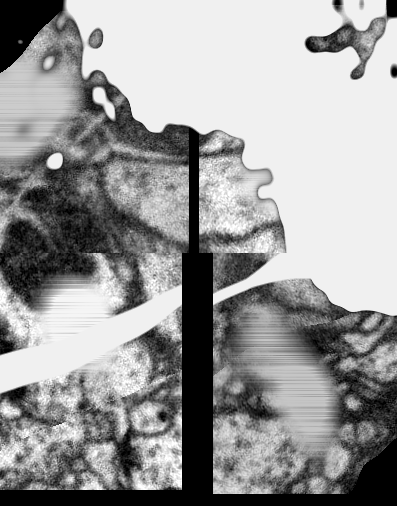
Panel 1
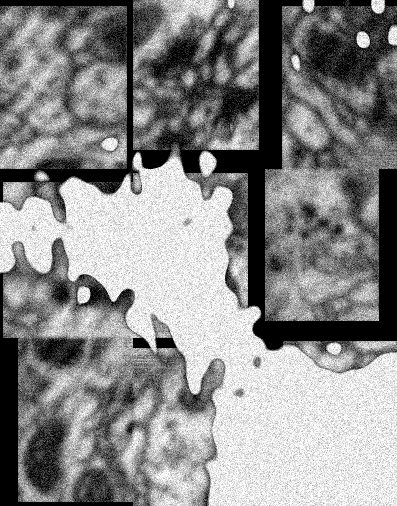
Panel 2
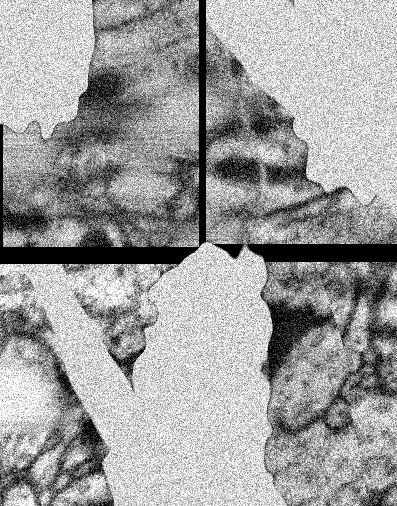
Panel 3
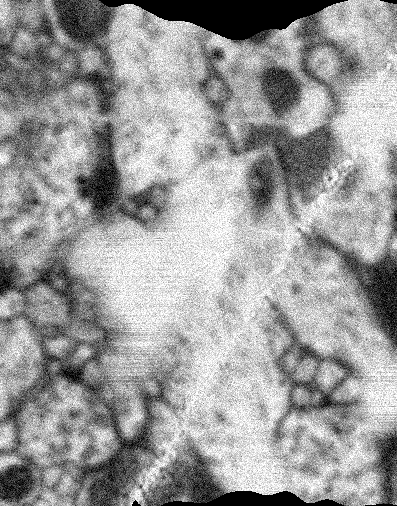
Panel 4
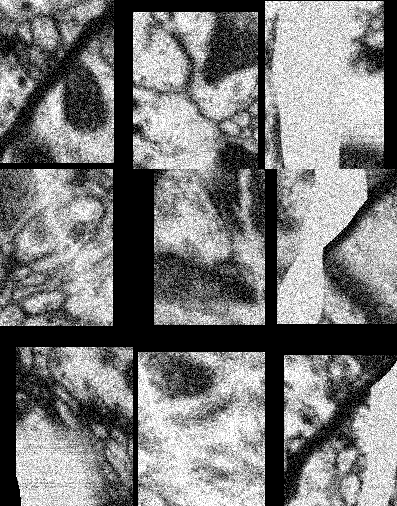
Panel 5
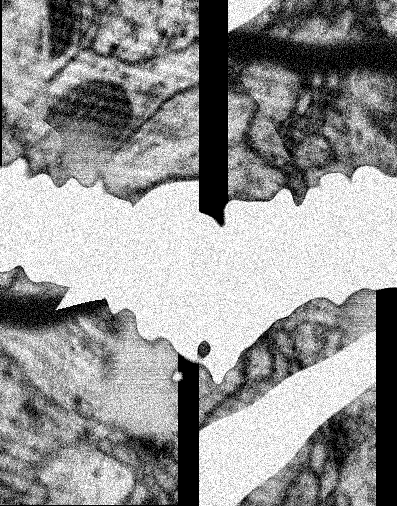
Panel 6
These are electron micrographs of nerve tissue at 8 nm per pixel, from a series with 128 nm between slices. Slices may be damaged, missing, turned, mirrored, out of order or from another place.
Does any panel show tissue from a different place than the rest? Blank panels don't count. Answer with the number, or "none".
none

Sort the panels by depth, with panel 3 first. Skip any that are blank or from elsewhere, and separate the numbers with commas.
3, 4, 6, 1, 5, 2

